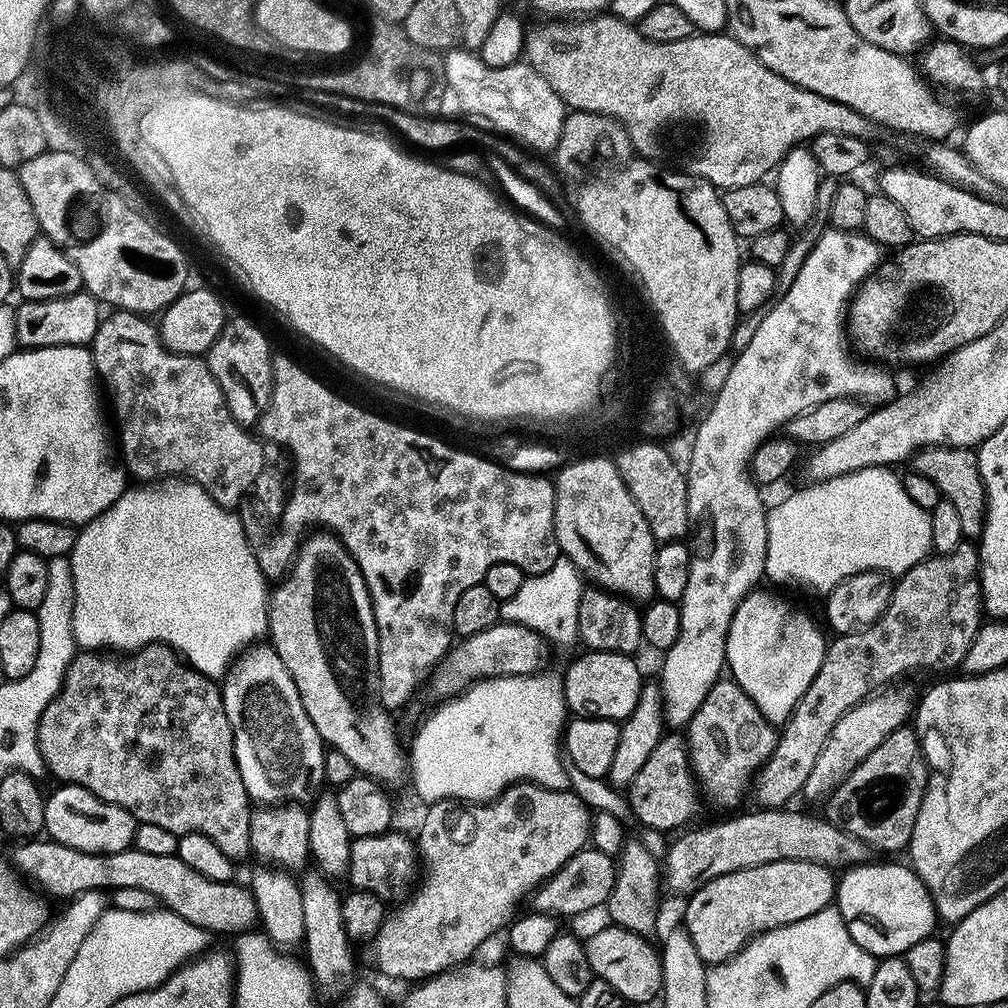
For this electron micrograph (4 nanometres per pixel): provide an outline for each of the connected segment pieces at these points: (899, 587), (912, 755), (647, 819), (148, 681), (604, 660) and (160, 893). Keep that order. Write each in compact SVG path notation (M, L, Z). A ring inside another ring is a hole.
M932 554L922 563L915 564L910 571L895 581L892 601L888 603L888 609L879 620L873 622L869 628L863 628L861 632L837 635L836 641L833 644L831 641L827 645L824 661L814 682L810 682L806 694L802 694L795 710L779 733L774 753L776 776L768 776L760 785L759 783L755 785L756 796L764 803L761 805L765 809L783 809L787 805L784 804L787 800L799 797L803 793L806 778L810 778L810 770L814 770L814 762L818 762L818 754L822 754L822 746L836 723L851 708L869 699L877 690L888 686L883 684L890 683L895 676L900 676L903 672L914 671L919 664L936 664L943 656L948 656L949 662L956 666L963 665L966 650L970 650L976 631L982 623L982 593L979 579L960 580L958 557L956 554Z
M898 726L895 730L883 740L881 744L863 760L850 775L840 783L840 787L834 793L836 804L840 807L838 812L839 819L842 821L842 826L851 836L856 836L860 840L864 840L869 844L871 849L882 848L888 852L896 852L907 849L909 842L912 841L914 834L914 822L918 818L918 810L920 803L924 797L924 789L926 787L926 768L924 767L924 760L920 757L920 740L915 736L917 733L911 727ZM880 774L916 774L914 780L910 780L910 798L906 798L904 802L904 810L900 810L900 818L892 818L890 822L882 824L878 830L864 826L858 820L845 820L850 816L858 816L858 804L864 798L866 786L864 782L880 776Z
M662 739L650 751L649 758L626 791L628 804L632 807L637 822L656 832L668 832L671 828L683 829L683 824L692 816L692 808L688 805L688 780L690 784L690 765L685 741Z
M146 644L143 648L137 648L131 654L109 654L104 650L80 650L76 657L68 663L68 669L64 674L64 683L60 685L60 691L49 699L48 705L40 716L36 727L36 744L40 748L40 759L43 767L48 768L57 776L57 781L65 784L77 784L86 790L90 790L98 798L102 798L111 804L120 804L123 808L138 817L139 823L154 822L154 826L162 826L170 830L178 837L187 832L201 832L206 834L234 862L241 862L250 856L250 816L252 808L247 796L246 788L242 784L242 774L236 765L236 751L232 745L232 727L230 718L226 718L224 709L224 693L221 685L215 679L202 674L193 668L187 660L183 659L175 648L167 644Z
M591 650L583 653L568 668L568 673L563 673L564 681L564 702L569 709L576 712L585 712L591 718L602 720L615 720L623 722L631 715L635 707L639 704L640 690L642 681L640 681L640 668L635 664L631 655L622 652L593 652Z
M135 846L124 852L102 852L101 855L104 857L104 890L117 888L147 890L149 894L154 894L154 898L167 911L178 914L186 922L204 929L209 934L215 934L215 932L240 932L236 934L244 934L249 931L247 928L252 923L257 923L255 898L247 887L239 888L239 883L236 882L227 884L214 882L210 878L198 874L198 870L190 870L190 866L186 866L186 862L182 862L177 855L158 858L158 854L142 854L142 850L138 850Z

